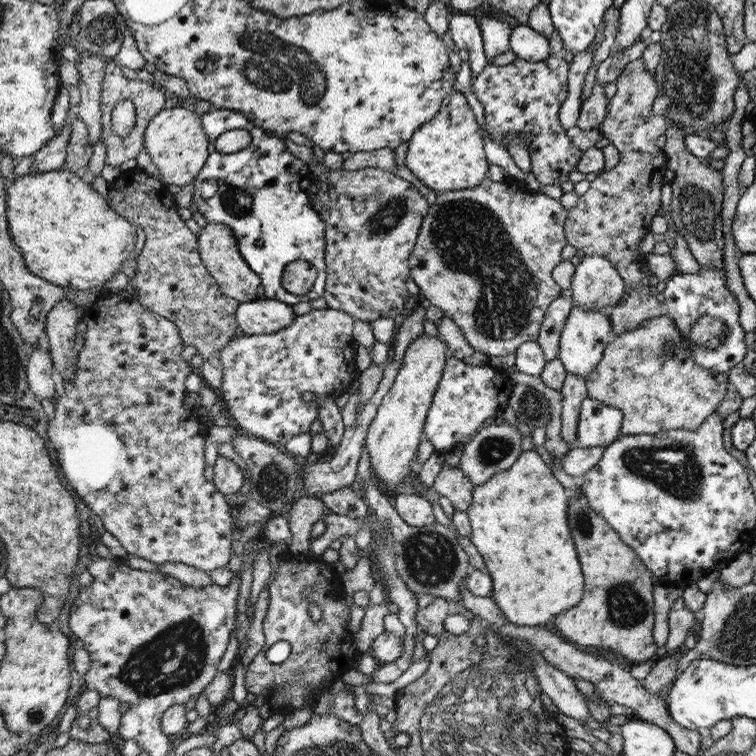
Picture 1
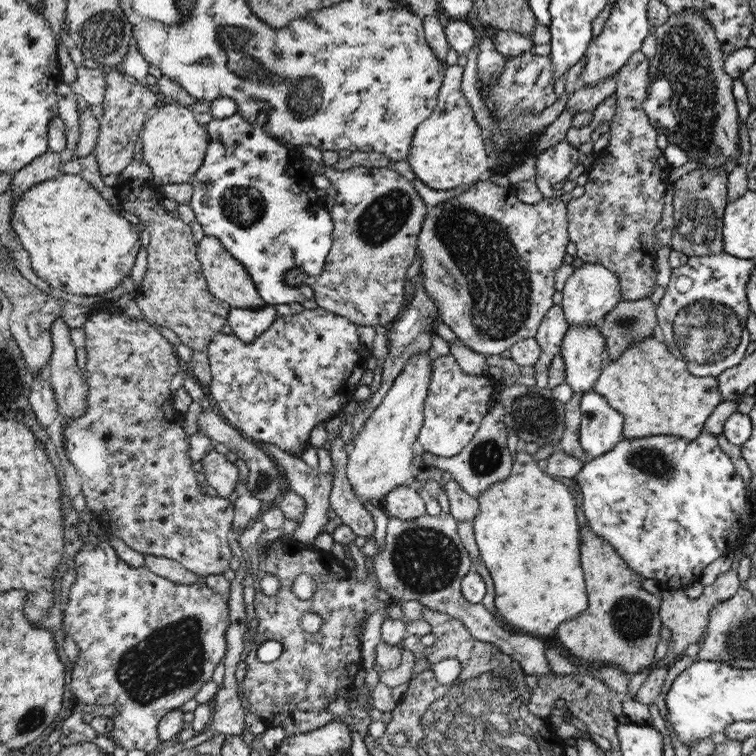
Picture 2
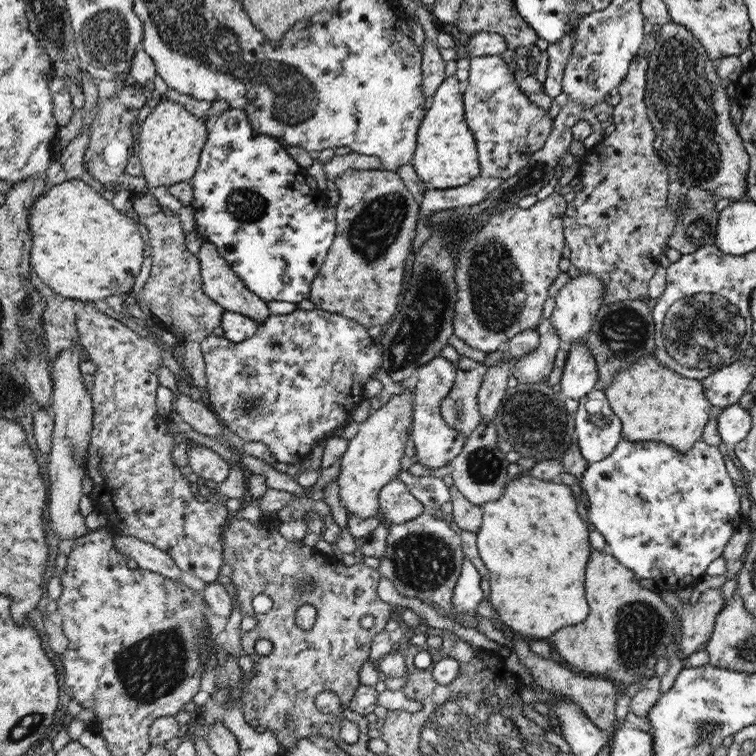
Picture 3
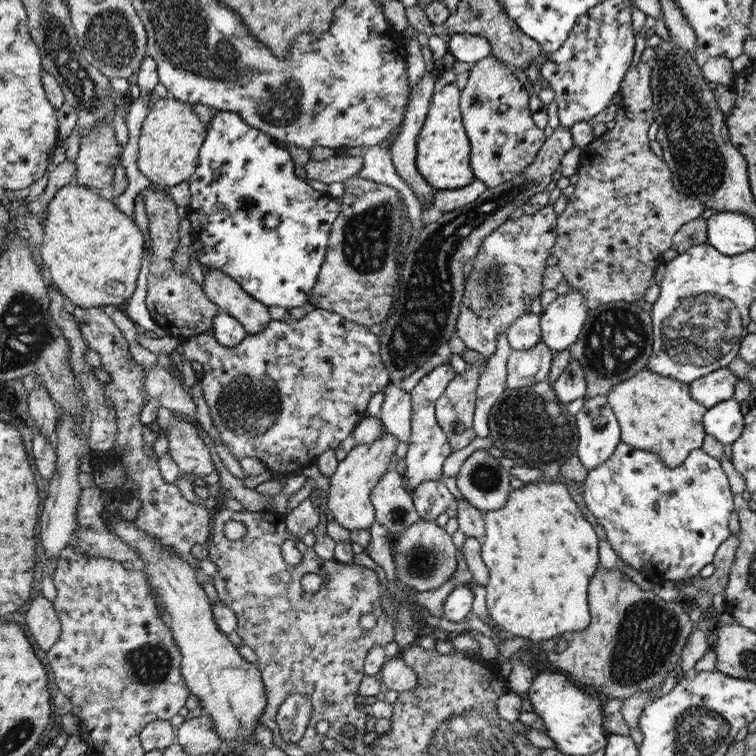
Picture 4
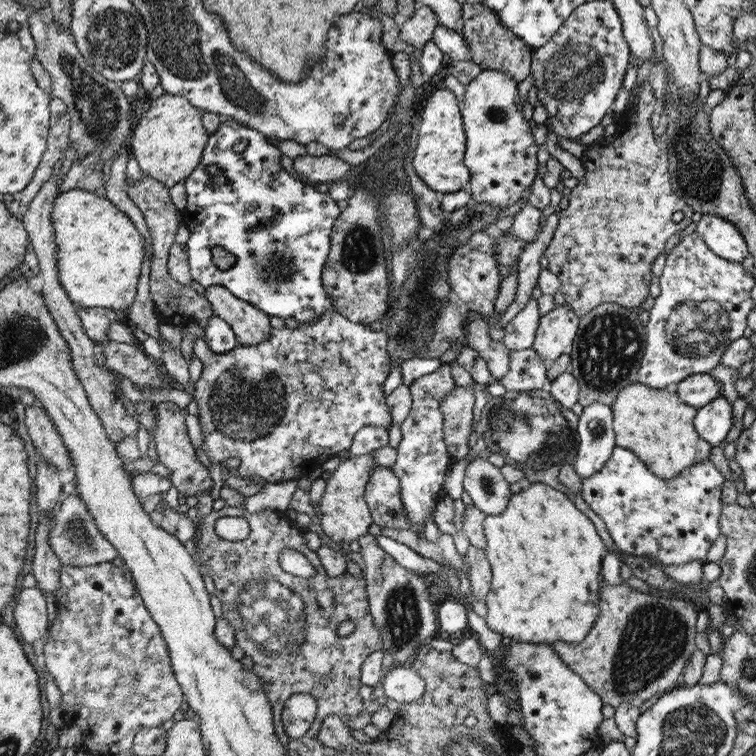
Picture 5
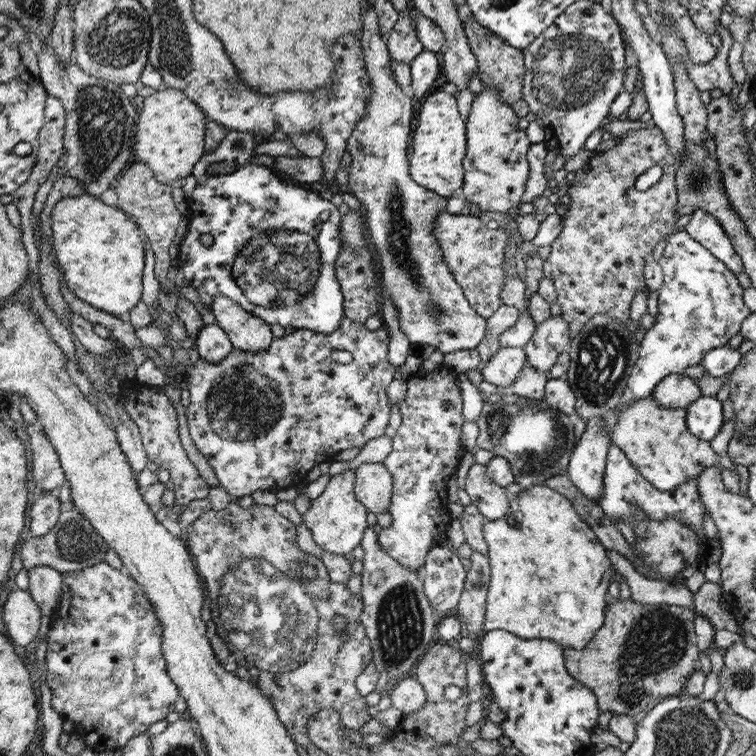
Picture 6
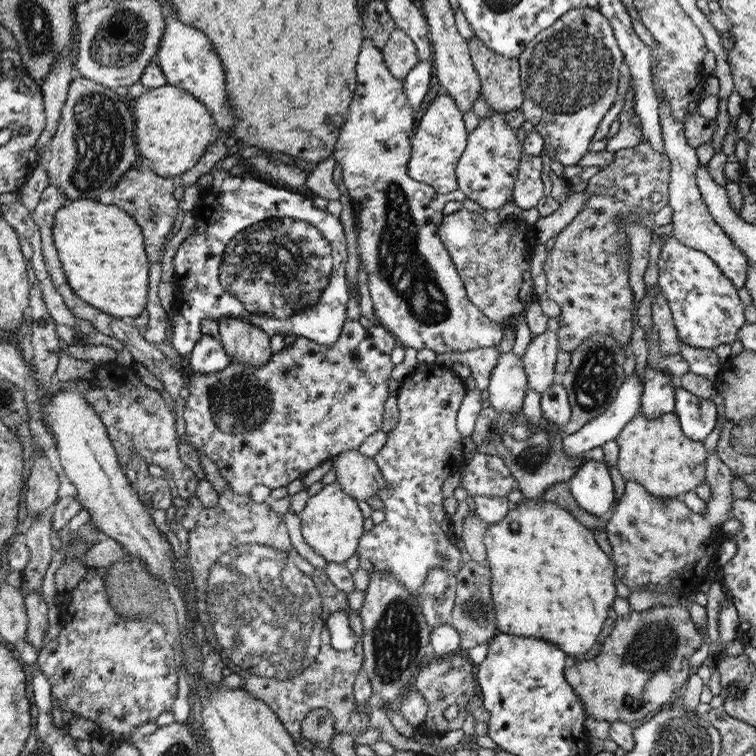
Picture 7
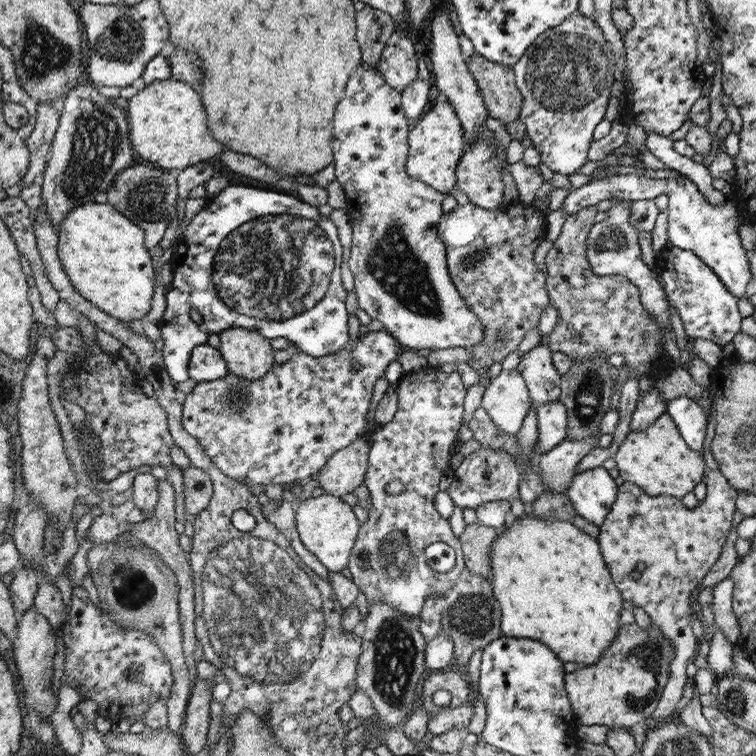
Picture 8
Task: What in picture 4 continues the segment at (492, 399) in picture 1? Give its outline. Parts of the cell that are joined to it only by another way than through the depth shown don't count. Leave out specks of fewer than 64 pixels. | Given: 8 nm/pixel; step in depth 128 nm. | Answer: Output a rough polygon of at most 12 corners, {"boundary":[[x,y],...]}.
{"boundary":[[446,362],[411,391],[404,484],[442,480],[453,450],[435,402],[455,376]]}

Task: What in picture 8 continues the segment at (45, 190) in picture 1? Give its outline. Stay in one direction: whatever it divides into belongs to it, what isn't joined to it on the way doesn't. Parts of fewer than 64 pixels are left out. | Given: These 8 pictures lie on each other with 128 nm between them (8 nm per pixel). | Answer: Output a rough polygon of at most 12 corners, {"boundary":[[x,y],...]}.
{"boundary":[[110,204],[59,224],[84,297],[124,323],[150,310],[144,229]]}

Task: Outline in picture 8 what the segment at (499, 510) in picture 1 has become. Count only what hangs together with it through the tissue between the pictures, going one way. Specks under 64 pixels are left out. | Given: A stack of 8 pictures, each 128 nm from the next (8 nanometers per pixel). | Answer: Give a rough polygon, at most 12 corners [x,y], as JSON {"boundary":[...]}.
{"boundary":[[527,514],[496,537],[502,634],[596,664],[624,602],[597,540]]}

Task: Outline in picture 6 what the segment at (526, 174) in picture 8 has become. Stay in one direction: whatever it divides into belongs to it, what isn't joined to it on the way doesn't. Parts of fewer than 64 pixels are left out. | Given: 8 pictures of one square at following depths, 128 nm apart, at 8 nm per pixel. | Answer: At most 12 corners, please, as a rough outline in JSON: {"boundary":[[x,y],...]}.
{"boundary":[[531,144],[529,175],[520,205],[542,196],[549,181],[544,168],[548,148]]}

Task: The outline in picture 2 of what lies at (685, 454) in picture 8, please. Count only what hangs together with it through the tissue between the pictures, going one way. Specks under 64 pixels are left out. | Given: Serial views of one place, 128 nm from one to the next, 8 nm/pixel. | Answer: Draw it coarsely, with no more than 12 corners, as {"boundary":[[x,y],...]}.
{"boundary":[[659,334],[605,362],[593,391],[626,439],[694,440],[723,400]]}

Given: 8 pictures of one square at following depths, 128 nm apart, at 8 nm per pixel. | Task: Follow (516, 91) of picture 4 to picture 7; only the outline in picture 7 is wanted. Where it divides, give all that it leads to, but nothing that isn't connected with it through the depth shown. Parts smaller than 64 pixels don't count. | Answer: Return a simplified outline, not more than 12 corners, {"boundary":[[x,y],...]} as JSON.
{"boundary":[[500,111],[469,133],[458,188],[485,211],[513,198],[525,152]]}

